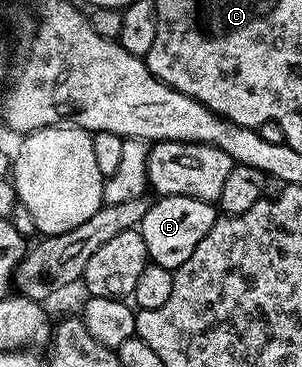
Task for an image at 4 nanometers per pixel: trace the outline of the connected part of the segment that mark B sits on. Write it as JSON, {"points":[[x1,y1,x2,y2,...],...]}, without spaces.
{"points":[[160,197,149,204,146,215,138,226,146,243,149,262,175,271,194,255,194,247,206,239,206,231,214,227,218,209,213,202,189,197]]}

